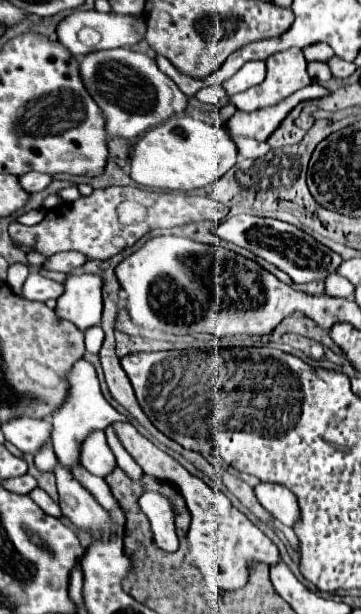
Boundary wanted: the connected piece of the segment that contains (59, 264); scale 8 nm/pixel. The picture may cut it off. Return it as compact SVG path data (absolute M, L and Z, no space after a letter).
M71 250L71 252L59 252L59 254L53 254L53 256L47 260L45 268L47 268L47 270L57 270L57 272L71 274L71 272L79 270L87 260L89 260L89 258L87 258L85 254L81 254L81 252L73 252L73 250Z

